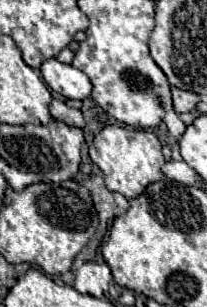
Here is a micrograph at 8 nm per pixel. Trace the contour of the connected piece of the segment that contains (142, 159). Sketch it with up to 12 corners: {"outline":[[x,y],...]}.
{"outline":[[107,125],[89,157],[127,199],[165,177],[149,129]]}

